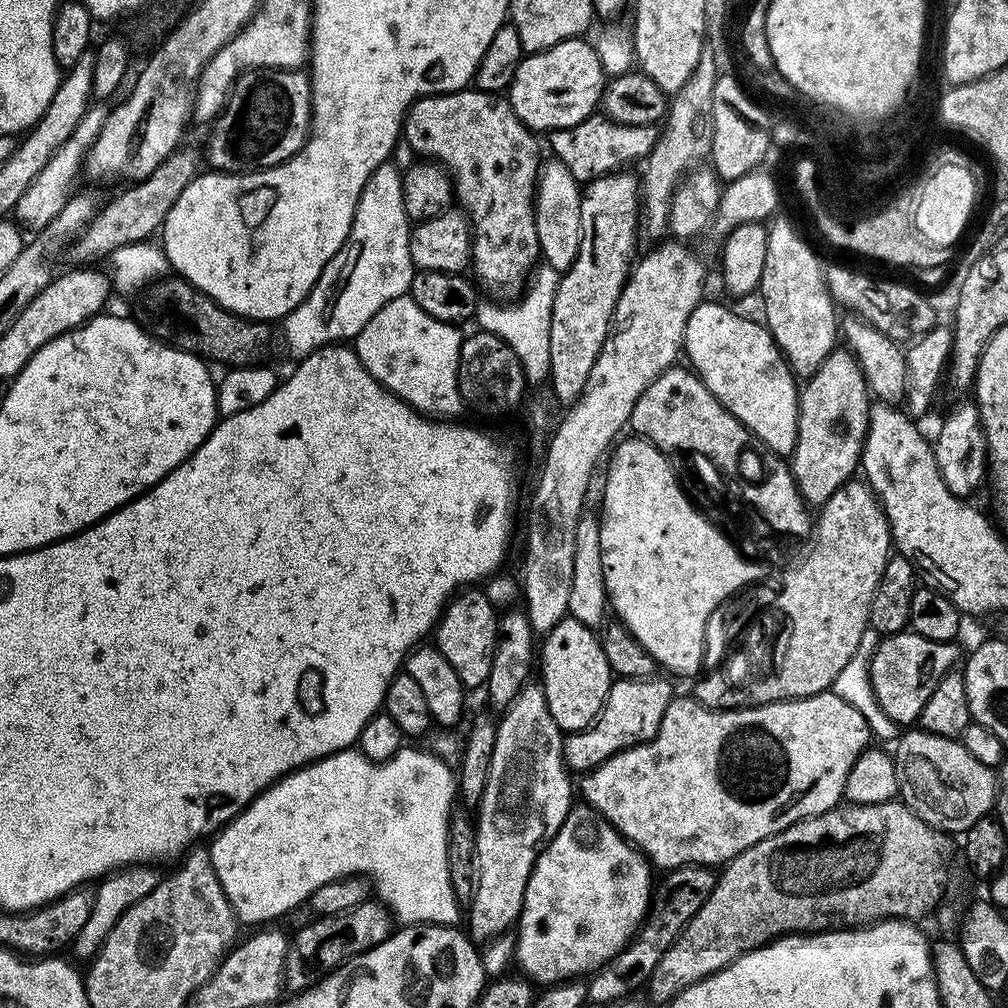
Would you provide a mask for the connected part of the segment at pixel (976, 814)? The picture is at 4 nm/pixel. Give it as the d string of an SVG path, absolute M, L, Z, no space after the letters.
M916 726L905 731L895 741L894 747L899 799L937 832L963 834L970 826L974 826L974 822L995 809L997 769L982 766L982 762L978 762L978 758L974 758L974 754L970 754L970 750L966 750L959 739L930 734Z

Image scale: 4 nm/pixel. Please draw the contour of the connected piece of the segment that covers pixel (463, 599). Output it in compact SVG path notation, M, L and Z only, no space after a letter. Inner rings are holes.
M465 587L448 601L434 629L434 647L446 657L450 666L454 666L465 689L483 689L487 685L490 666L494 663L494 646L498 642L499 629L498 610L479 587Z

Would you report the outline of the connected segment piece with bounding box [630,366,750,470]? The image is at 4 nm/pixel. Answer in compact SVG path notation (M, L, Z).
M680 366L668 368L646 386L645 392L634 406L630 428L636 431L633 433L637 437L649 440L655 448L659 448L665 454L671 454L676 448L692 448L707 453L726 470L731 470L735 467L735 458L740 448L743 448L744 441L750 436L748 428L733 412L727 412L720 405L718 398L714 398L714 394L700 381L695 372L684 368Z

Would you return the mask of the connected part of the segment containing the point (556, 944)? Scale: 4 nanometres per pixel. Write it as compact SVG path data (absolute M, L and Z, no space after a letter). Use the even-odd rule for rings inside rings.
M583 802L577 803L566 814L566 822L562 822L558 834L554 834L552 841L541 850L526 882L524 905L514 928L514 960L520 963L519 971L540 986L580 978L585 975L583 972L595 973L627 946L644 923L652 902L652 872L653 865L640 849L633 848L593 808Z

